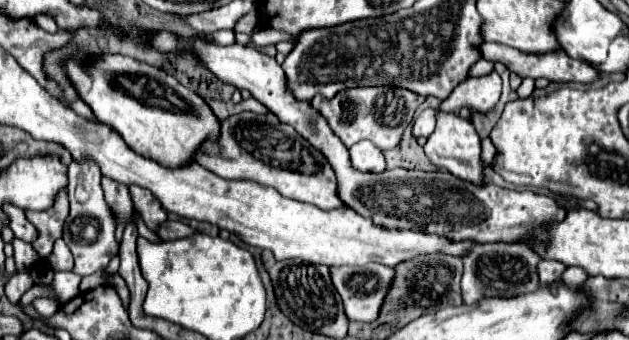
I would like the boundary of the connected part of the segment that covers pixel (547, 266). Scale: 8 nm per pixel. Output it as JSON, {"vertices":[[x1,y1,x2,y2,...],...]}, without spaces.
{"vertices":[[540,261,540,265,538,265,540,283,546,285,546,283,558,279,564,271,566,271,566,265,560,265,560,261]]}

